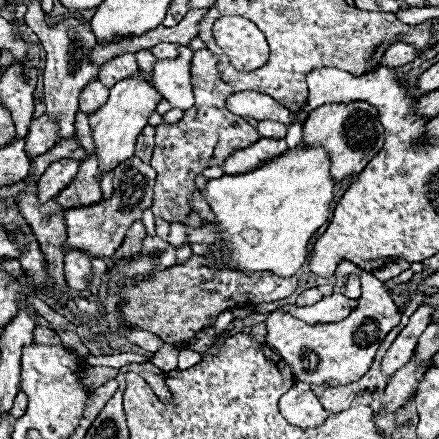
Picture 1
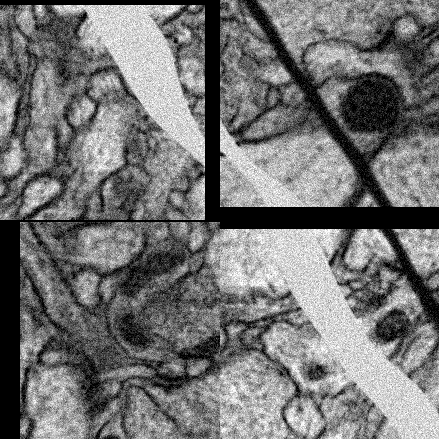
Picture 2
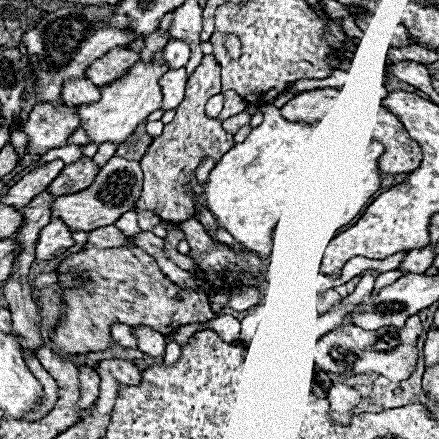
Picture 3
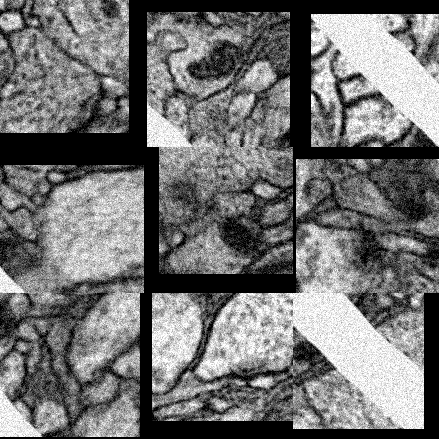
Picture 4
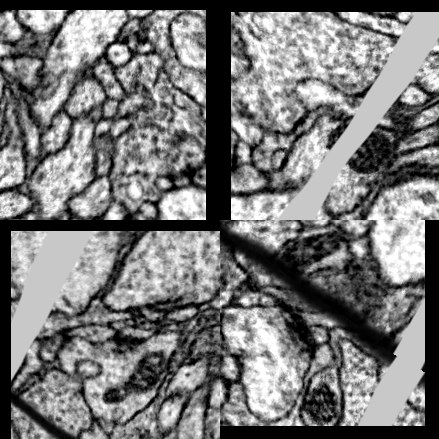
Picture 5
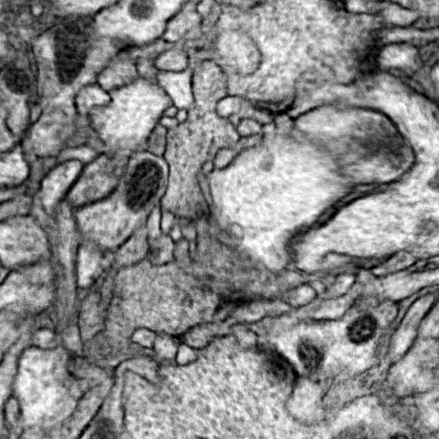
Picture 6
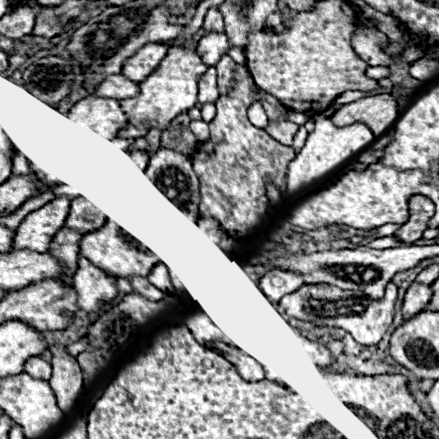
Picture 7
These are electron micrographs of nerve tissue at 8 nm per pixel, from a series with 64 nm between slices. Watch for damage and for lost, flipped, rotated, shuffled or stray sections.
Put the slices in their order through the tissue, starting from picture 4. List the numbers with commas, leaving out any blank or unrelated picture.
4, 5, 2, 1, 6, 3, 7

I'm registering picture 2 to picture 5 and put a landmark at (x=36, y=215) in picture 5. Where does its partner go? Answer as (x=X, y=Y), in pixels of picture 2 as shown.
(x=70, y=203)

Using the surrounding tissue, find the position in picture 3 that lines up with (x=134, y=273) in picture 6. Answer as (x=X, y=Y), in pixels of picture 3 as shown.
(x=107, y=257)

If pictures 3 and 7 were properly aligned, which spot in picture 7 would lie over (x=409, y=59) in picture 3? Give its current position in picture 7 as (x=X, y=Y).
(x=429, y=58)

